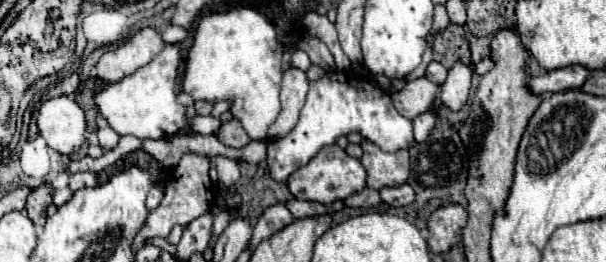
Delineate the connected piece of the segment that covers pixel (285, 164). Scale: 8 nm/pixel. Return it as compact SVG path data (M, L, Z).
M334 70L324 74L320 80L310 82L310 90L306 96L306 104L300 112L298 124L284 138L272 140L268 144L270 176L278 182L286 182L286 178L296 168L308 164L322 146L334 144L338 136L344 136L348 132L360 132L384 152L396 152L414 146L412 122L394 108L388 92L382 92L382 88L358 78L352 72Z

